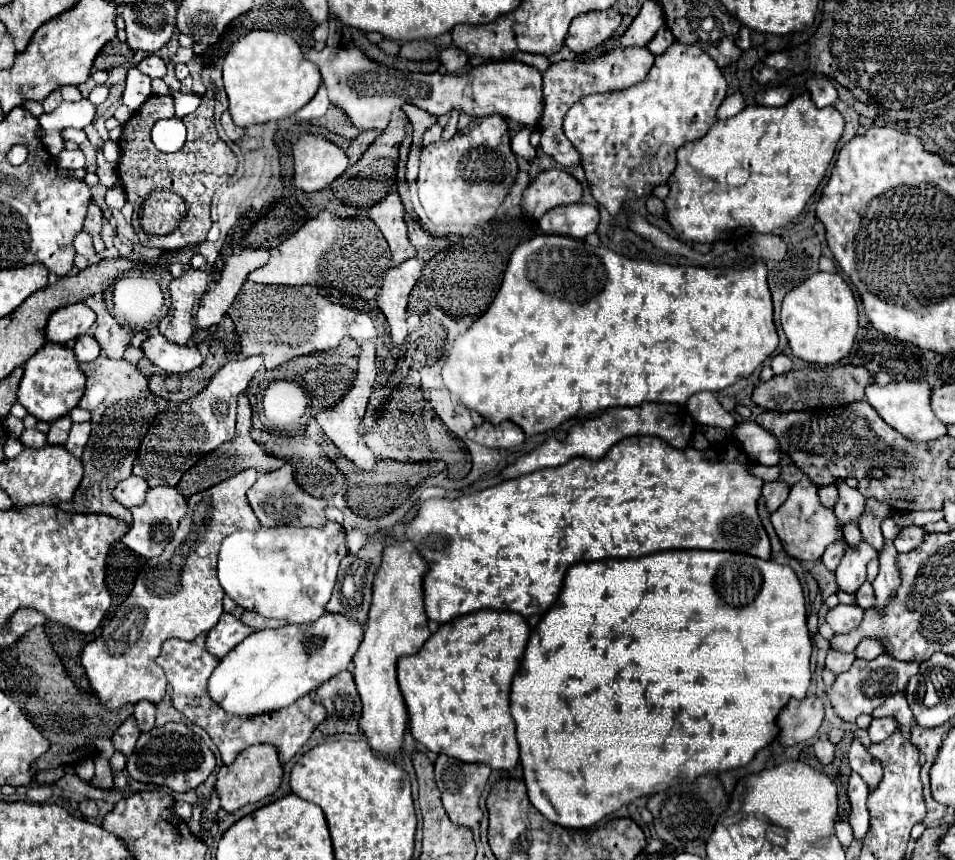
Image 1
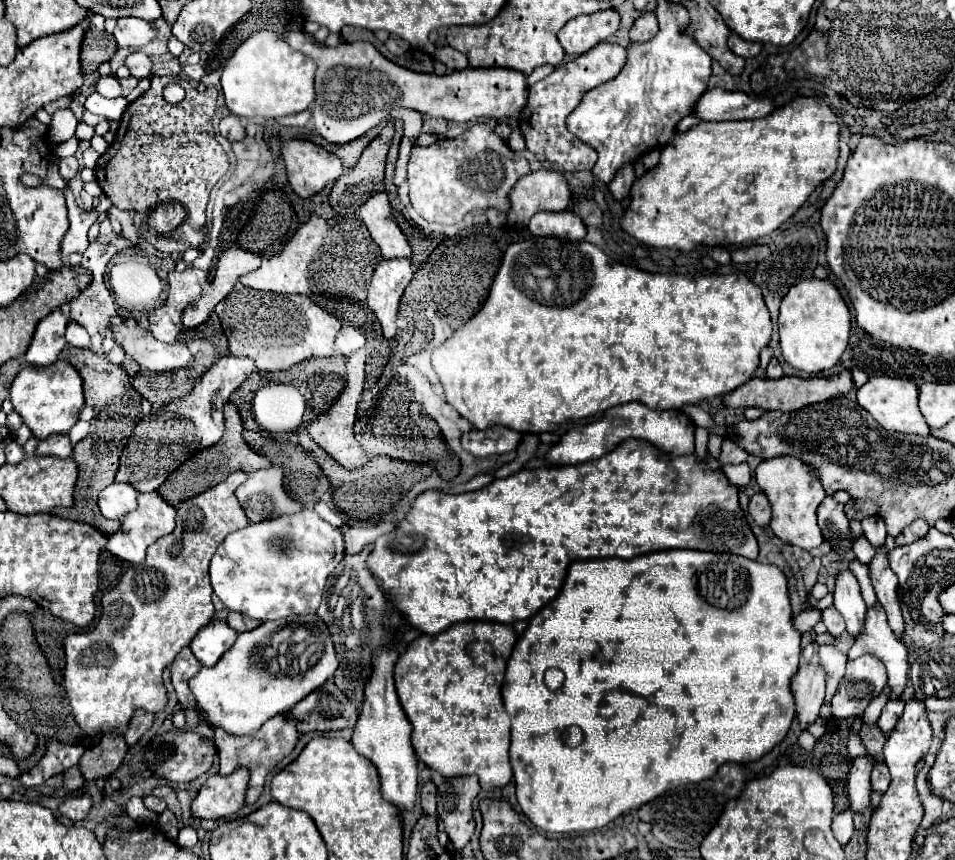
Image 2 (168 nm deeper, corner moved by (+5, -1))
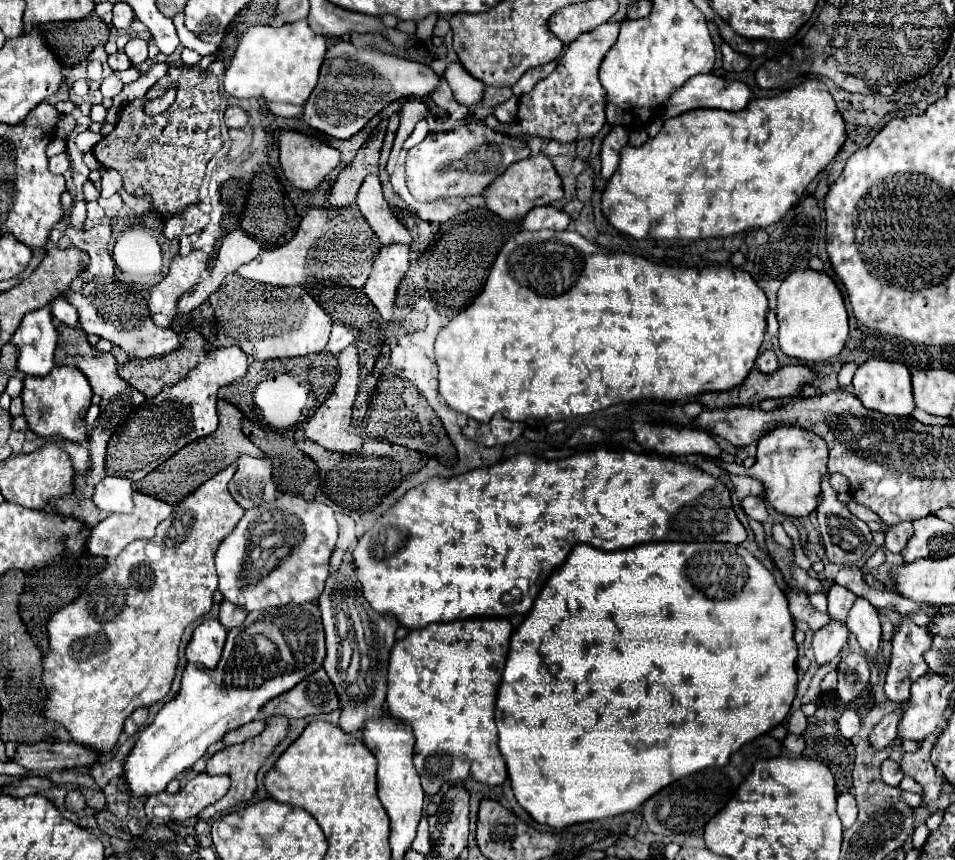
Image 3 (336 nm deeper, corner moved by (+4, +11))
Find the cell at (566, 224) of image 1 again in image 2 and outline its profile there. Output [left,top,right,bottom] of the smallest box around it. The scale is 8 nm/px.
[529,212,587,240]

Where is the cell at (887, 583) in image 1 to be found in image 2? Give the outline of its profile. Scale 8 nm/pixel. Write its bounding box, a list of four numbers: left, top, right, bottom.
[847,602,909,700]

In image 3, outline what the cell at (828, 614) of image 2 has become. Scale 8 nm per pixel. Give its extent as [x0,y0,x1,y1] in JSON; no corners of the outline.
[828,584,856,622]

